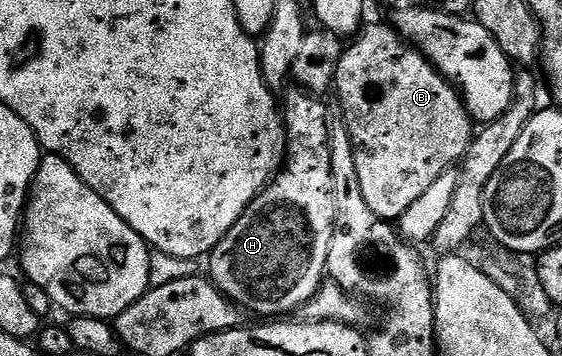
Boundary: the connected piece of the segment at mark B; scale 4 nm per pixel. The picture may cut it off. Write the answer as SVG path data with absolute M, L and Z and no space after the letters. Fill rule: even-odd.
M366 23L360 35L350 43L354 44L342 51L337 63L335 96L341 99L339 111L344 114L351 134L363 202L367 202L379 218L397 222L415 198L423 198L439 174L450 171L464 157L473 143L475 125L469 119L460 91L422 52L402 40L396 28L385 24Z

